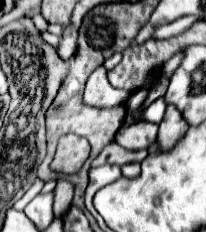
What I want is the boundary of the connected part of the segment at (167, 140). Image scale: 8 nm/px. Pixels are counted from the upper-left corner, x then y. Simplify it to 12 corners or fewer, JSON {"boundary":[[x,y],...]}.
{"boundary":[[174,104],[166,106],[158,142],[164,152],[186,134],[188,126]]}

